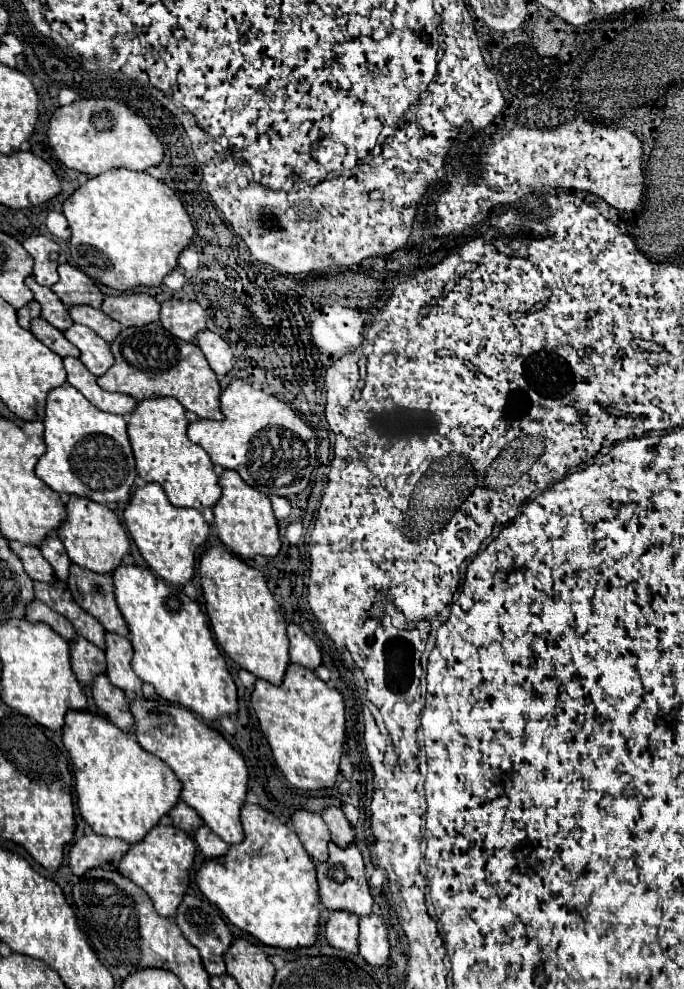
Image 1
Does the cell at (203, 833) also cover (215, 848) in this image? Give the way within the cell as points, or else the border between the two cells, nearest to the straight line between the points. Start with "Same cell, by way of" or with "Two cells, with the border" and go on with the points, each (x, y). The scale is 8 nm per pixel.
Same cell, by way of (203, 844)

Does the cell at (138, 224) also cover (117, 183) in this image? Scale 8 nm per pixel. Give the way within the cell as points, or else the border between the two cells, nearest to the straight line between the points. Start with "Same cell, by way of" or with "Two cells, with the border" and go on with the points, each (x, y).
Same cell, by way of (135, 203)

